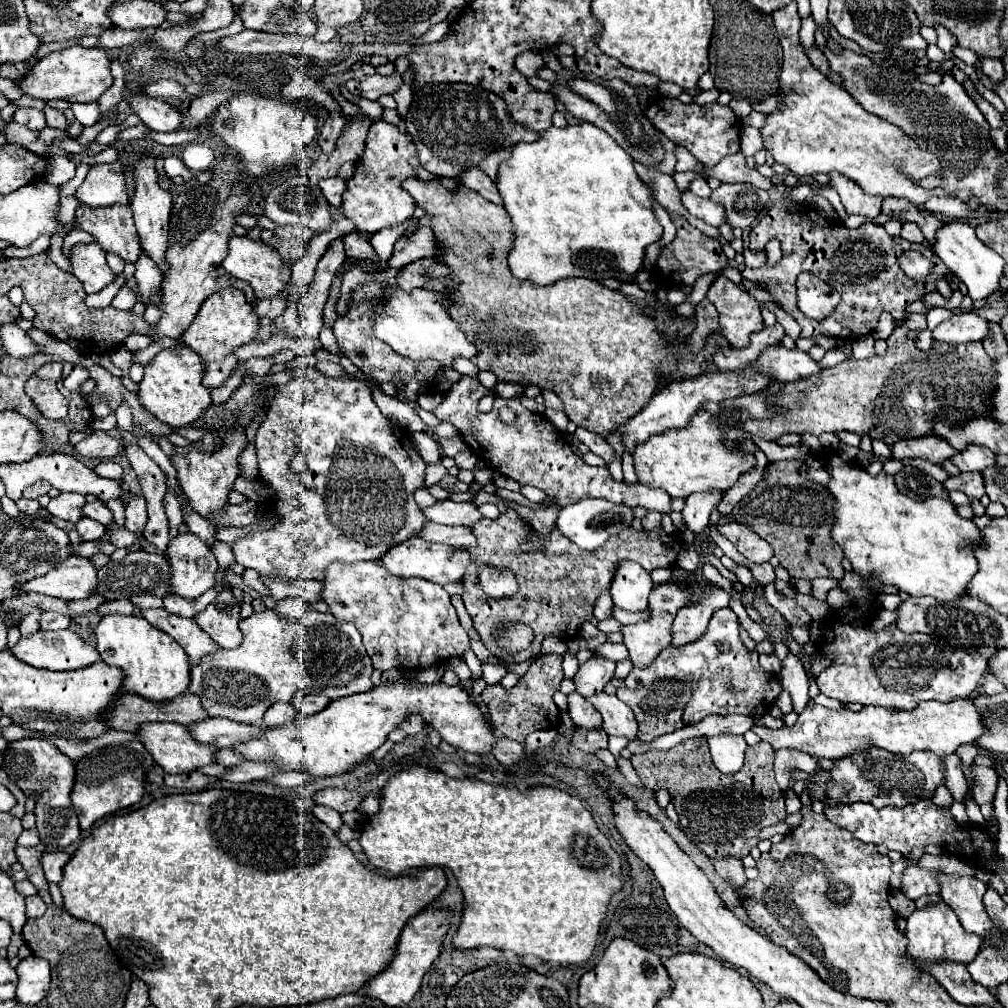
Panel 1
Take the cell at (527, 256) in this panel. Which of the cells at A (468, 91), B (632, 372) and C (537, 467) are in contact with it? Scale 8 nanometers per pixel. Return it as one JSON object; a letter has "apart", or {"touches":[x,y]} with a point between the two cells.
{"A":{"touches":[525,141]},"B":{"touches":[509,249]},"C":"apart"}

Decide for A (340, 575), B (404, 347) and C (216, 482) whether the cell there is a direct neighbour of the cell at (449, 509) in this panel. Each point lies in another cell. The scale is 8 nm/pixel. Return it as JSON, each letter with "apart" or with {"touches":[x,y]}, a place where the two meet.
{"A":"apart","B":"apart","C":"apart"}

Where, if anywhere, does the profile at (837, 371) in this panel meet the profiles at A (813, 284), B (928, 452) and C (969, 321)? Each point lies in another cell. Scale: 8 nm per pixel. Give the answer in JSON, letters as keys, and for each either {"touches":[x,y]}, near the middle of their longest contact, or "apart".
{"A":"apart","B":{"touches":[911,438]},"C":{"touches":[958,344]}}

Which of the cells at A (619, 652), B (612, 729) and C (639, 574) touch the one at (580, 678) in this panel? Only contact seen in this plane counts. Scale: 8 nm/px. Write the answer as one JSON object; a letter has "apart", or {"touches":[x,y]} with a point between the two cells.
{"A":{"touches":[607,658]},"B":{"touches":[596,694]},"C":"apart"}

